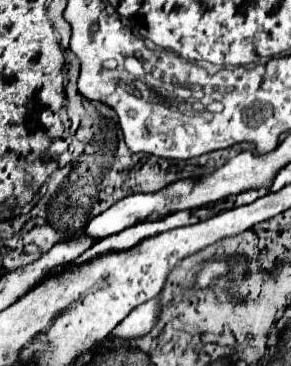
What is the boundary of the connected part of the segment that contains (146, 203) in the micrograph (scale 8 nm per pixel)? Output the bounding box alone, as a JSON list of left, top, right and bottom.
[85,178,195,240]

